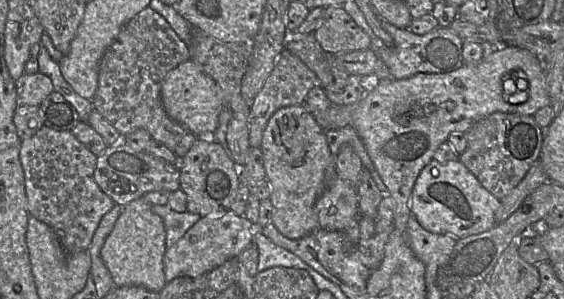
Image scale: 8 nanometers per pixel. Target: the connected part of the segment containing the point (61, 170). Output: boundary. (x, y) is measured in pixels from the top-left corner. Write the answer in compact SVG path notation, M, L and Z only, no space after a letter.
M43 126L32 137L21 141L20 160L25 176L27 209L30 216L47 224L58 237L68 254L88 250L93 235L102 219L115 202L106 195L95 182L93 174L95 156L71 131L58 131Z

